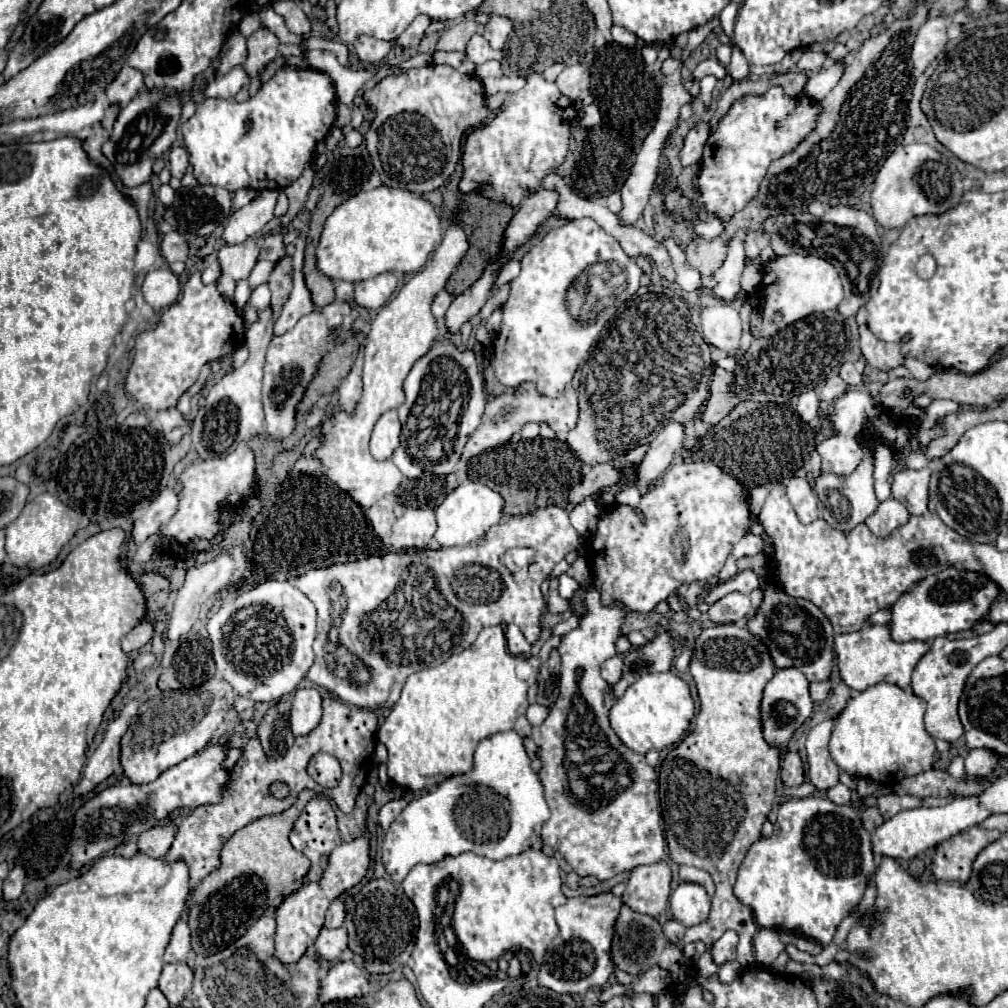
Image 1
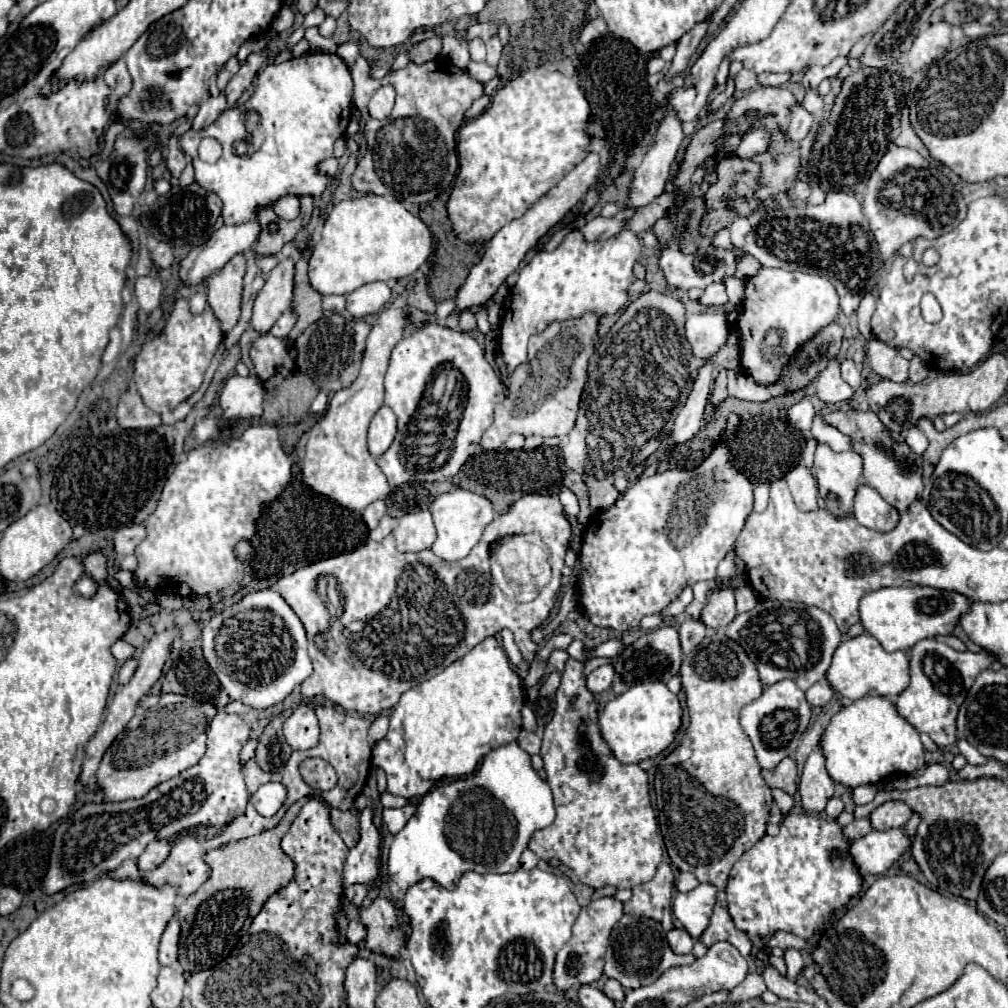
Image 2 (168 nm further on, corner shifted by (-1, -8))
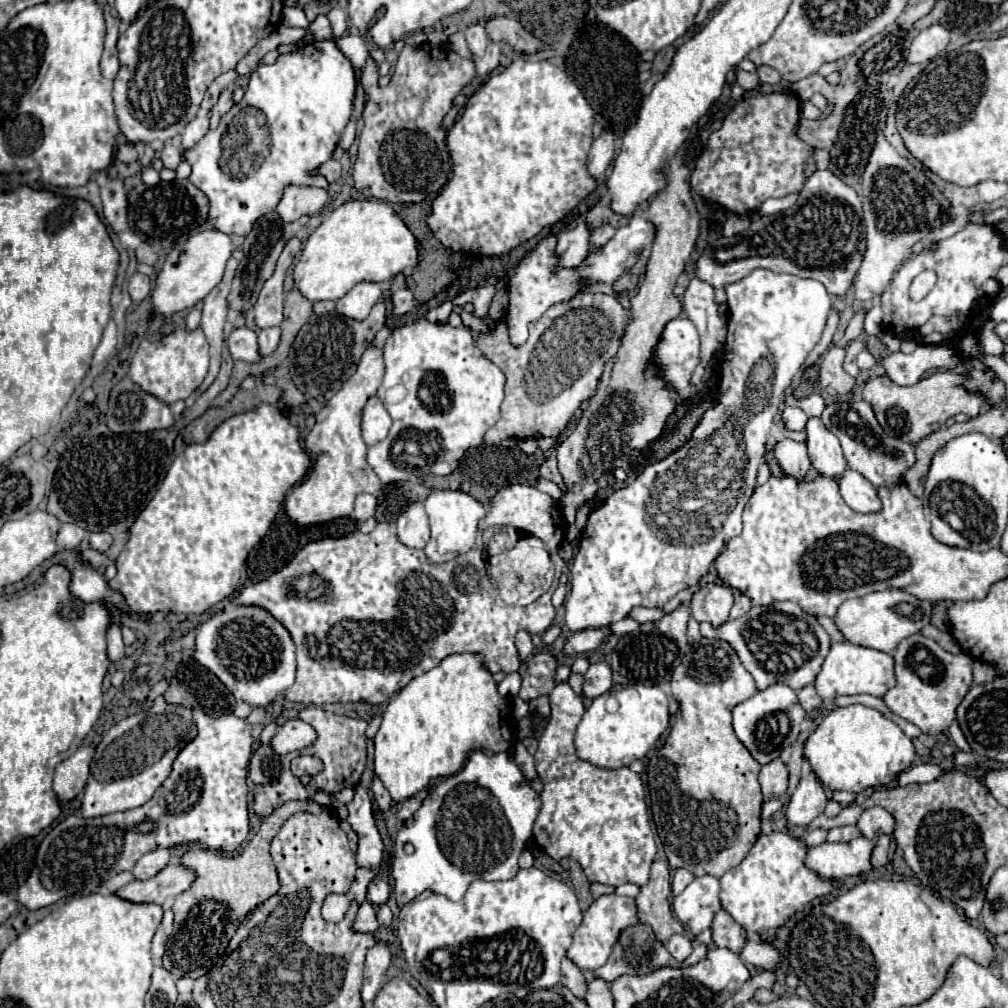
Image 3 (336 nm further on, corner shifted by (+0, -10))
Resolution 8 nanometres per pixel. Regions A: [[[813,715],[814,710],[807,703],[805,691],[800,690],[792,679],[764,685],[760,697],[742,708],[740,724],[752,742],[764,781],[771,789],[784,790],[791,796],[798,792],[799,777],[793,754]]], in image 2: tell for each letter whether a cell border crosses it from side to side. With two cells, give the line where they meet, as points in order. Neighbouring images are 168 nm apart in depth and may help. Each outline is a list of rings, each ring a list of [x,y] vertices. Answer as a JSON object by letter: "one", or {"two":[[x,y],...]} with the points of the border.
{"A":{"two":[[792,756],[785,757],[771,770],[762,770]]}}

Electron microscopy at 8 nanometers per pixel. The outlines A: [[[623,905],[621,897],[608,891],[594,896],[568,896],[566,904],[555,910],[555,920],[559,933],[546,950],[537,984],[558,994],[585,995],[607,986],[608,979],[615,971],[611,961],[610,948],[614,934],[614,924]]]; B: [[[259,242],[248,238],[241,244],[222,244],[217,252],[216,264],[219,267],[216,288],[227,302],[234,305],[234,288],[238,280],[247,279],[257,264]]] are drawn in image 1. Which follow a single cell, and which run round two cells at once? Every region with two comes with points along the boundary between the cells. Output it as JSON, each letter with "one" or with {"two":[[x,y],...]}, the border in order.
{"A":"one","B":"one"}

